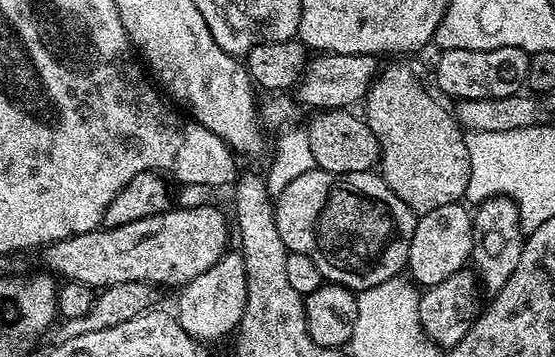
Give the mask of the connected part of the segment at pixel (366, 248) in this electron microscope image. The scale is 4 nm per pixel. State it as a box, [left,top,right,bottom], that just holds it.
[275,169,417,293]

